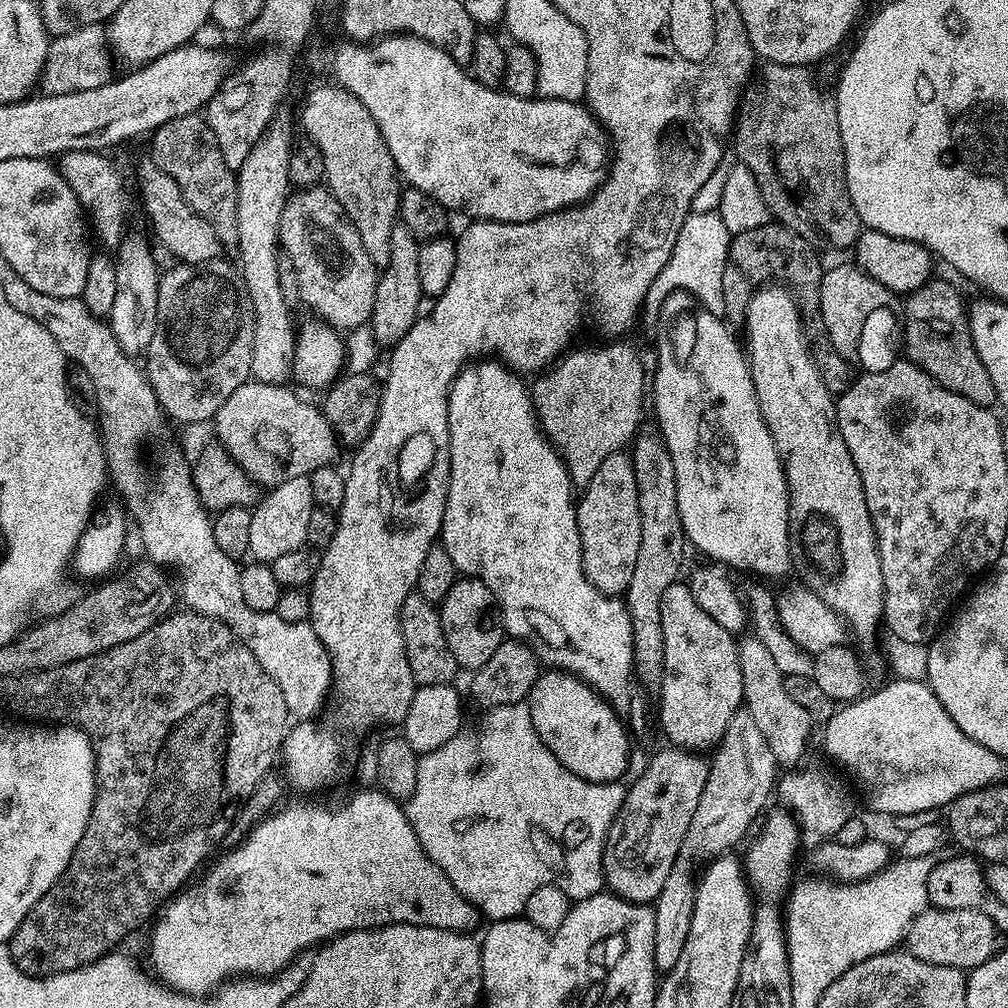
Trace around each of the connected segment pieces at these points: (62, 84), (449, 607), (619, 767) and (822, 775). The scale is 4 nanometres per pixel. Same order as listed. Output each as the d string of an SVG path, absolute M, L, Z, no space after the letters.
M104 24L82 26L70 34L57 36L48 46L46 62L40 75L39 91L49 96L57 96L82 90L94 90L98 86L109 84L114 78L112 60L114 61L114 53L108 43Z
M457 578L454 586L450 586L450 594L440 601L438 611L442 634L446 634L446 646L450 646L450 654L454 654L461 669L475 670L486 666L494 650L498 650L500 643L506 639L500 605L496 603L492 591L480 580Z
M541 671L526 697L526 703L534 730L538 730L538 738L546 742L550 754L554 754L566 770L578 774L578 778L599 784L614 784L625 779L629 729L608 701L585 680L571 672Z
M800 766L793 770L788 770L779 777L776 792L778 798L787 809L790 809L800 826L808 831L820 835L820 838L830 838L836 835L839 827L848 818L856 814L854 808L855 793L851 785L841 776L820 766Z

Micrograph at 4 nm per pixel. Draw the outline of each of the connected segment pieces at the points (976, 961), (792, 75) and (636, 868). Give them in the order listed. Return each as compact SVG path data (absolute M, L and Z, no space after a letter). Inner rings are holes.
M929 906L922 914L918 914L918 918L914 918L908 928L906 948L914 954L914 958L922 958L922 962L927 964L971 970L986 962L997 951L996 936L996 923L982 910L946 910Z
M765 63L763 67L749 79L740 98L740 107L736 109L734 149L739 163L753 171L768 211L779 223L794 230L803 240L851 249L860 236L862 225L846 186L842 130L838 130L838 110L833 93L823 92L812 81L808 73L811 71L799 64Z
M667 747L654 753L644 773L632 785L627 785L624 801L604 843L604 882L607 891L613 897L620 896L637 905L651 905L658 894L662 894L662 886L666 886L666 878L670 878L670 870L674 870L680 856L686 830L690 830L690 818L694 818L694 810L698 810L698 801L702 799L702 789L708 777L710 760L707 755L687 748Z

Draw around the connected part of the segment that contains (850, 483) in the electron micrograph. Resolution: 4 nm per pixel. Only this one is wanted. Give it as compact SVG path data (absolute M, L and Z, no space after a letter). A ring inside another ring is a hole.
M765 286L756 291L752 296L752 301L748 303L748 311L744 313L742 328L748 331L748 344L746 340L746 355L748 357L748 366L752 370L752 381L754 382L754 390L758 398L758 406L762 418L766 422L766 426L770 430L770 434L774 438L774 446L778 450L780 459L784 461L784 477L788 483L788 525L792 537L797 537L804 532L804 539L798 542L801 553L805 560L808 561L812 572L810 578L816 586L816 593L823 600L839 600L843 609L849 615L849 623L860 634L860 644L864 648L868 648L872 644L872 638L876 634L876 624L881 623L884 614L884 587L882 586L882 562L878 554L878 546L876 545L876 535L874 534L874 526L870 518L870 510L866 506L866 498L862 490L862 478L858 478L858 470L854 466L854 458L850 458L850 450L846 450L846 442L842 438L842 434L836 428L836 400L834 394L826 386L826 382L820 376L820 370L816 360L814 359L811 349L808 350L809 341L806 337L806 329L803 319L800 314L800 306L796 303L795 295L787 287L784 286Z

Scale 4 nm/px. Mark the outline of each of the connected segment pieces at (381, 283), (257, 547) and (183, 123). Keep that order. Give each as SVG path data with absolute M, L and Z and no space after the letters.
M402 226L392 229L390 234L390 262L379 273L376 282L376 293L374 294L374 310L370 327L377 345L395 346L404 337L406 330L421 315L420 300L424 296L422 286L418 282L418 250L421 241L410 234Z
M307 476L290 478L277 488L267 489L252 508L250 518L251 559L256 562L271 562L282 554L301 551L307 545L307 522L312 509L317 507L312 481Z
M200 114L174 118L151 133L151 140L152 161L166 170L174 182L178 182L178 190L182 190L188 205L202 218L206 218L206 222L210 222L220 237L221 245L235 245L238 222L236 172L226 166L226 158L222 158L222 150L218 150L214 130L210 130L207 120Z

